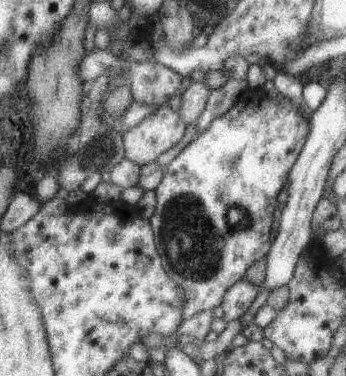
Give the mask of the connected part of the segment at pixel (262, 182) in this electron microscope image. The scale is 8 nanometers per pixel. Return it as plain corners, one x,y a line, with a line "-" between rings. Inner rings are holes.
253,86
251,89
246,89
239,97
235,104
232,105
225,113
216,117
210,122
210,125
197,137
191,140
167,165
159,185
155,187
154,194
156,199
155,209
150,216
149,225
153,232
153,241
155,241
155,249
159,253
159,257
163,258
163,271
165,275
178,285
184,292
185,305
181,311
181,322
189,317
193,317
194,313
199,313
203,310
211,310
217,307
222,302
222,297
225,291
244,279
247,268
255,261
263,259
269,251
271,241
269,235
273,231
273,225
276,221
273,219
273,211
279,206
277,203
277,194
281,191
283,184
286,183
286,178
291,169
291,165
295,163
303,143
305,143
307,131
309,129
308,120
301,117
298,108
293,102
284,95
276,95
273,98
263,91
259,86

